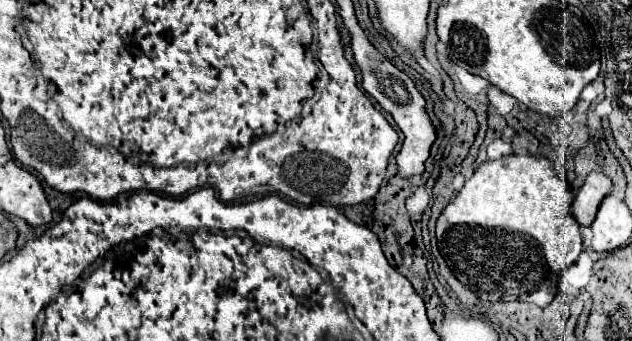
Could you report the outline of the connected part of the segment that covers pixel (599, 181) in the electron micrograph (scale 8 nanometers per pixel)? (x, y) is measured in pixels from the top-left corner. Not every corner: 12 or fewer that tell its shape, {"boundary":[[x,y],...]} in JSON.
{"boundary":[[589,173],[573,199],[573,217],[591,225],[611,193],[603,173]]}

